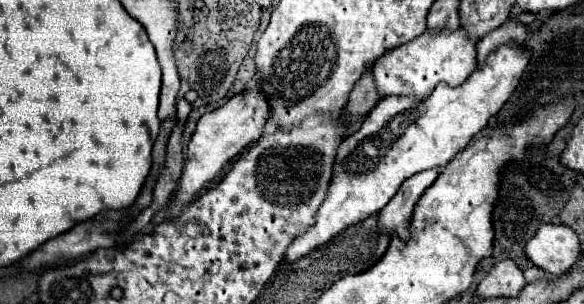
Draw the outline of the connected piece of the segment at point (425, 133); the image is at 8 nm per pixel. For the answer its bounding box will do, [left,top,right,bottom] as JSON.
[271,46,527,280]

